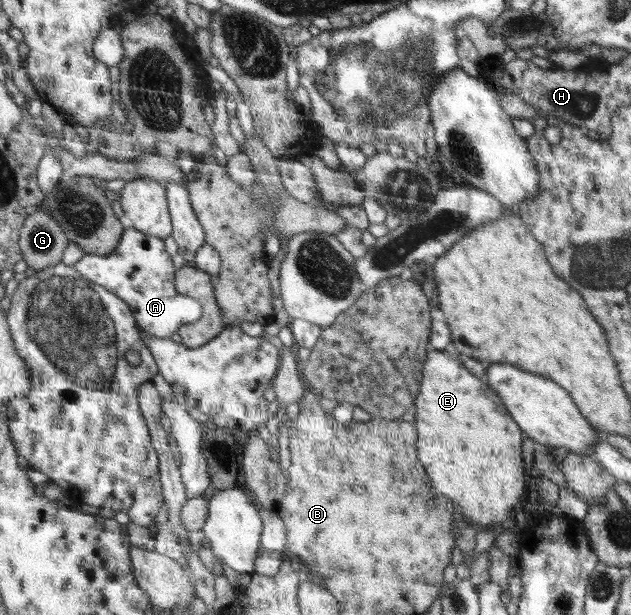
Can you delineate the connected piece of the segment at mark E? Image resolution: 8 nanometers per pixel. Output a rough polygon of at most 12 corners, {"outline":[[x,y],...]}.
{"outline":[[431,350],[416,408],[433,487],[481,530],[511,524],[523,433]]}

